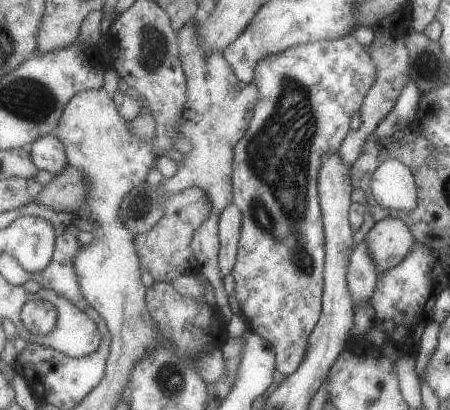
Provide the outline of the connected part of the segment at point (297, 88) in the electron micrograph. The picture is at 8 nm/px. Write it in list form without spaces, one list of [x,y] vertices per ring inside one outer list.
[[[351,34],[335,40],[319,40],[308,44],[299,44],[286,49],[283,53],[269,55],[267,59],[263,59],[263,63],[259,63],[258,70],[255,71],[253,83],[259,87],[261,99],[259,99],[258,106],[255,107],[250,130],[236,147],[234,161],[234,203],[241,208],[243,223],[238,256],[232,274],[236,281],[236,298],[249,330],[254,331],[257,335],[262,335],[263,339],[273,345],[277,352],[278,371],[285,376],[293,375],[302,366],[310,346],[310,335],[314,333],[314,329],[322,317],[327,255],[324,215],[319,195],[319,171],[323,166],[323,157],[329,153],[337,153],[341,149],[347,135],[351,133],[349,117],[353,117],[357,111],[360,111],[367,93],[375,85],[377,78],[378,67],[375,65],[375,60],[369,55],[367,48]]]

